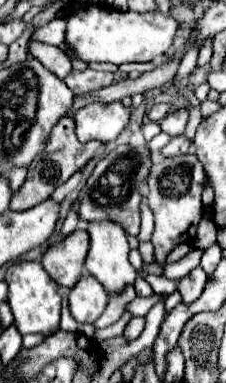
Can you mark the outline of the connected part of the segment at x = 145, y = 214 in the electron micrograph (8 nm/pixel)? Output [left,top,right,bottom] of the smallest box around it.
[137,199,153,241]

